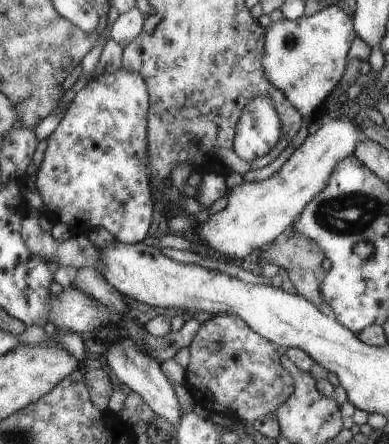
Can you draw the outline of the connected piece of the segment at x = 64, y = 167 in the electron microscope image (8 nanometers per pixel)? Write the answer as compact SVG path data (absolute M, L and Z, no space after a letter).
M119 67L112 73L101 73L89 79L74 94L65 113L48 138L43 161L39 165L36 188L44 202L43 212L52 220L73 222L73 216L83 216L85 228L104 228L119 243L139 243L151 224L153 208L147 172L146 116L148 92L145 81L134 72Z

